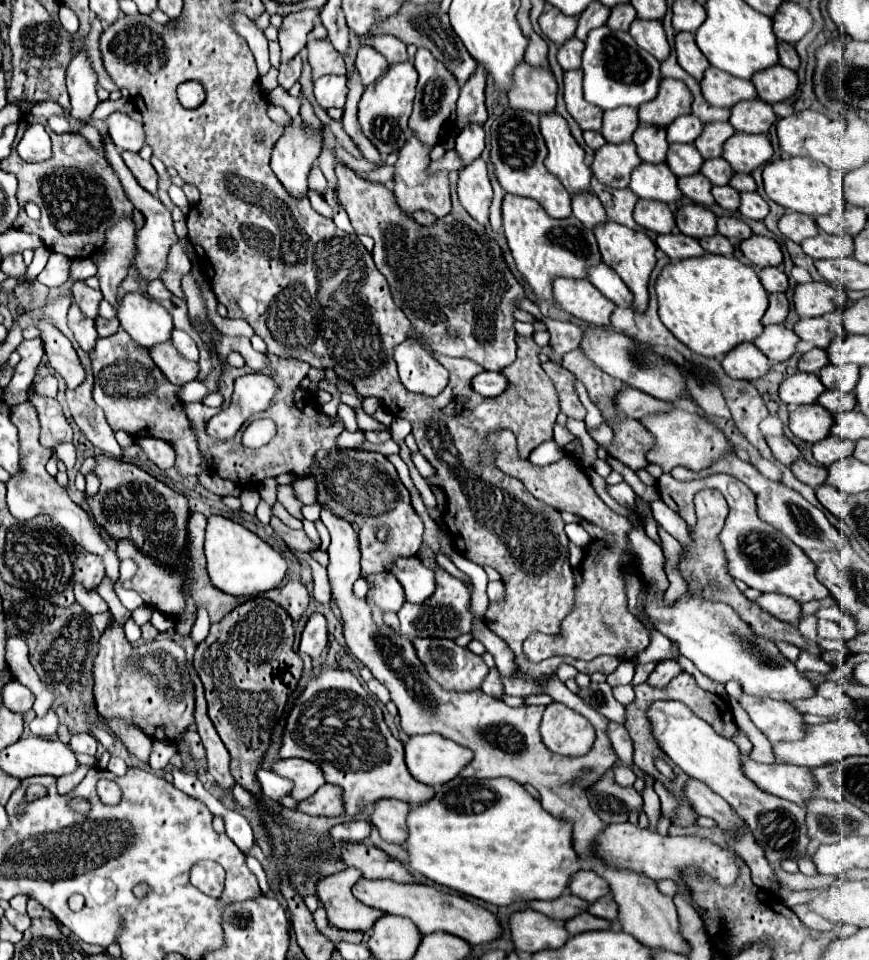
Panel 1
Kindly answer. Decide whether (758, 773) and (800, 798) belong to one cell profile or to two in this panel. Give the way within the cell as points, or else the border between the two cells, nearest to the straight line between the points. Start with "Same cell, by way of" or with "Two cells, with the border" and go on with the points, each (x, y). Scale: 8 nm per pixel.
Same cell, by way of (779, 787)

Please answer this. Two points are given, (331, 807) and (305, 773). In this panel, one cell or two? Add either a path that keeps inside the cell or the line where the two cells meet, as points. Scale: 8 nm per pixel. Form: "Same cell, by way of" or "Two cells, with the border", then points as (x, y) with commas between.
Two cells, with the border (299, 803), (301, 803), (301, 801), (304, 801), (305, 799), (308, 799), (310, 796), (312, 796), (312, 794), (315, 794), (323, 785), (327, 785)

